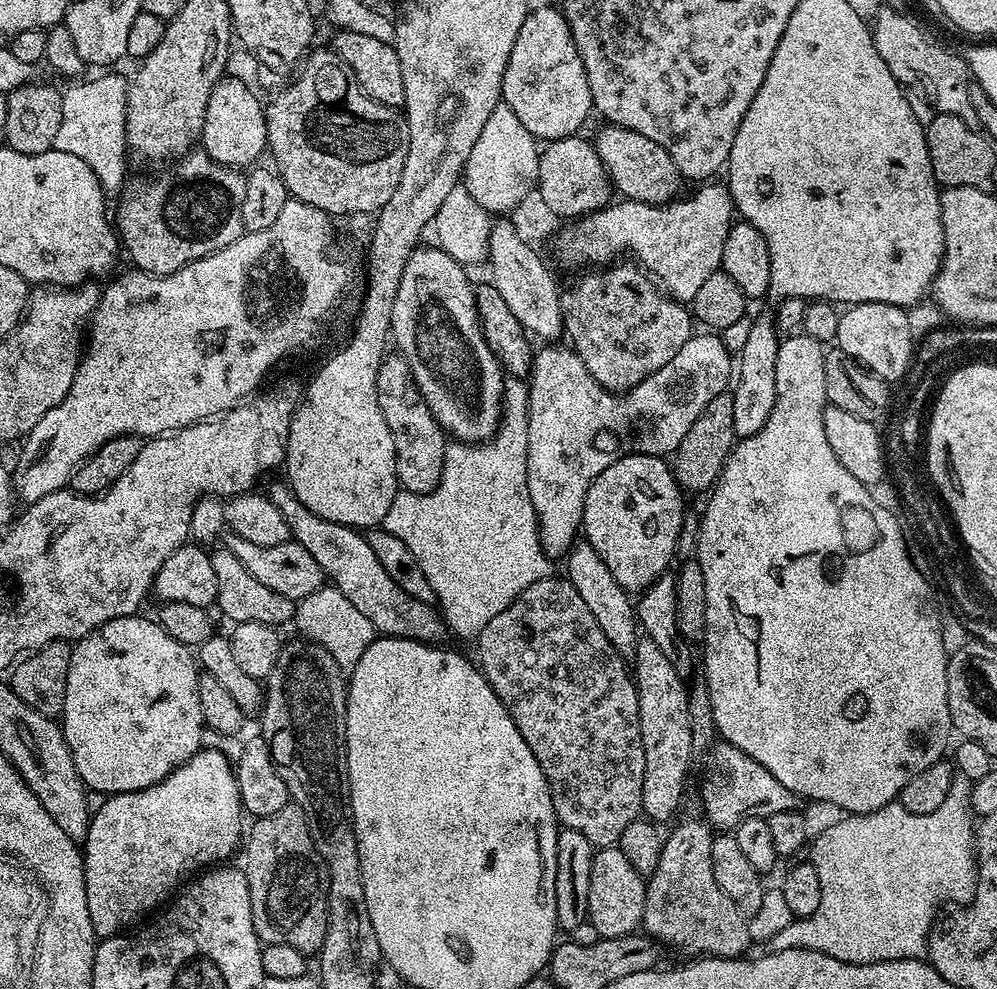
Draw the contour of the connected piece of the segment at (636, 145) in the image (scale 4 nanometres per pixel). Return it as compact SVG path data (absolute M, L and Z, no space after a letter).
M608 124L594 136L594 143L598 158L602 158L602 166L606 166L613 189L623 199L647 204L667 204L669 200L677 199L681 195L680 172L674 166L670 154L666 154L666 150L658 146L658 142L650 142L650 138L634 130Z

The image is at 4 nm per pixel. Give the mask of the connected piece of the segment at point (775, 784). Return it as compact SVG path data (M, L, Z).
M716 742L707 749L708 761L704 764L704 777L700 780L700 800L704 803L703 815L716 830L732 830L748 816L770 817L782 810L796 808L797 797L792 795L762 762L756 762L742 750L727 742Z

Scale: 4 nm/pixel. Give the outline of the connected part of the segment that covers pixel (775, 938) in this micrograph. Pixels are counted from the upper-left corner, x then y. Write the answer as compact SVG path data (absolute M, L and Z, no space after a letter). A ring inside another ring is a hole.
M959 774L953 775L950 794L946 794L946 802L942 802L942 806L938 806L938 810L934 810L934 814L921 816L918 822L908 822L912 824L880 824L880 818L882 818L880 812L867 812L865 816L844 814L839 817L841 820L834 821L829 828L822 829L817 836L815 833L810 844L810 852L812 848L810 863L814 866L814 870L818 870L818 882L822 882L822 899L818 901L818 910L814 910L814 914L809 916L793 919L788 922L792 924L778 929L768 940L767 951L781 952L795 948L818 950L822 954L830 954L830 958L838 958L838 962L846 962L847 964L873 964L887 960L914 960L923 957L928 950L928 934L938 919L936 911L943 904L967 906L971 904L972 897L976 895L976 845L974 843L974 813L972 810L973 783L974 781L968 777Z

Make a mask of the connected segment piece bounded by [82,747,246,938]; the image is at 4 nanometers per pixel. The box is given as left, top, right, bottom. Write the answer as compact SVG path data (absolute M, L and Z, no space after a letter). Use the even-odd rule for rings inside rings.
M205 747L194 753L162 782L146 786L146 790L118 792L105 800L108 801L100 809L92 812L88 836L82 845L86 910L97 937L118 936L131 929L143 912L159 909L185 883L184 876L191 877L205 866L227 861L224 859L241 847L246 813L238 794L233 761L219 748Z

